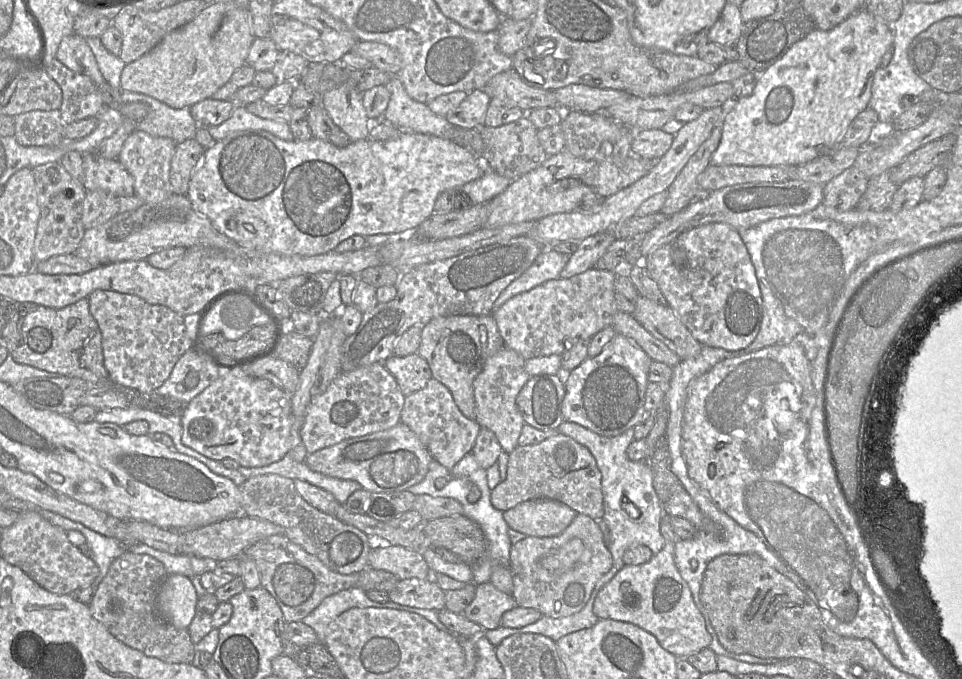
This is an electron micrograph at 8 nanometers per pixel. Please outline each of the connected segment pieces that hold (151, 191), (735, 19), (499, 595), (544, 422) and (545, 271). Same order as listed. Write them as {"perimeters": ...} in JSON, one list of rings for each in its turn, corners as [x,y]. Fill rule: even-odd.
{"perimeters":[[[[133,130],[125,140],[118,161],[134,179],[134,195],[146,203],[160,203],[174,192],[170,184],[170,164],[176,149],[176,142],[170,138],[154,137],[146,132]]],[[[727,2],[720,17],[708,32],[708,40],[721,47],[736,43],[741,36],[743,24],[740,8]]],[[[488,581],[476,585],[475,597],[462,613],[486,631],[501,626],[502,615],[516,605],[511,594],[498,590]]],[[[557,375],[531,376],[516,397],[516,405],[525,424],[539,430],[556,429],[564,422],[562,402],[565,396],[565,384]]],[[[543,247],[532,265],[517,279],[512,281],[498,296],[492,306],[492,312],[512,297],[527,292],[548,280],[560,278],[560,273],[570,259],[570,255]]]]}

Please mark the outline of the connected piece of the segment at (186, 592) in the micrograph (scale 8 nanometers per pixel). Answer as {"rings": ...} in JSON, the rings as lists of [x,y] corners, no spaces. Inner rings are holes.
{"rings":[[[180,574],[168,575],[156,598],[156,612],[175,628],[187,629],[196,614],[197,599],[191,578]]]}

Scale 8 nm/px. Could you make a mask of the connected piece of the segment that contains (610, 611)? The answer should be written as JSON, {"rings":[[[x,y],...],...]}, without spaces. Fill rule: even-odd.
{"rings":[[[666,515],[661,520],[660,531],[665,540],[663,549],[644,564],[624,565],[598,592],[593,613],[599,619],[632,623],[652,634],[666,651],[677,658],[686,658],[709,648],[712,639],[691,590],[676,567],[674,545],[679,539]]]}

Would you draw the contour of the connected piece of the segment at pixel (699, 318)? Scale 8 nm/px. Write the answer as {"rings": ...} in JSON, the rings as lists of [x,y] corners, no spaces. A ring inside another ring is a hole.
{"rings":[[[709,223],[689,229],[673,242],[642,258],[642,265],[657,283],[667,305],[702,345],[737,351],[757,336],[762,319],[762,296],[755,267],[738,231],[725,223]]]}

